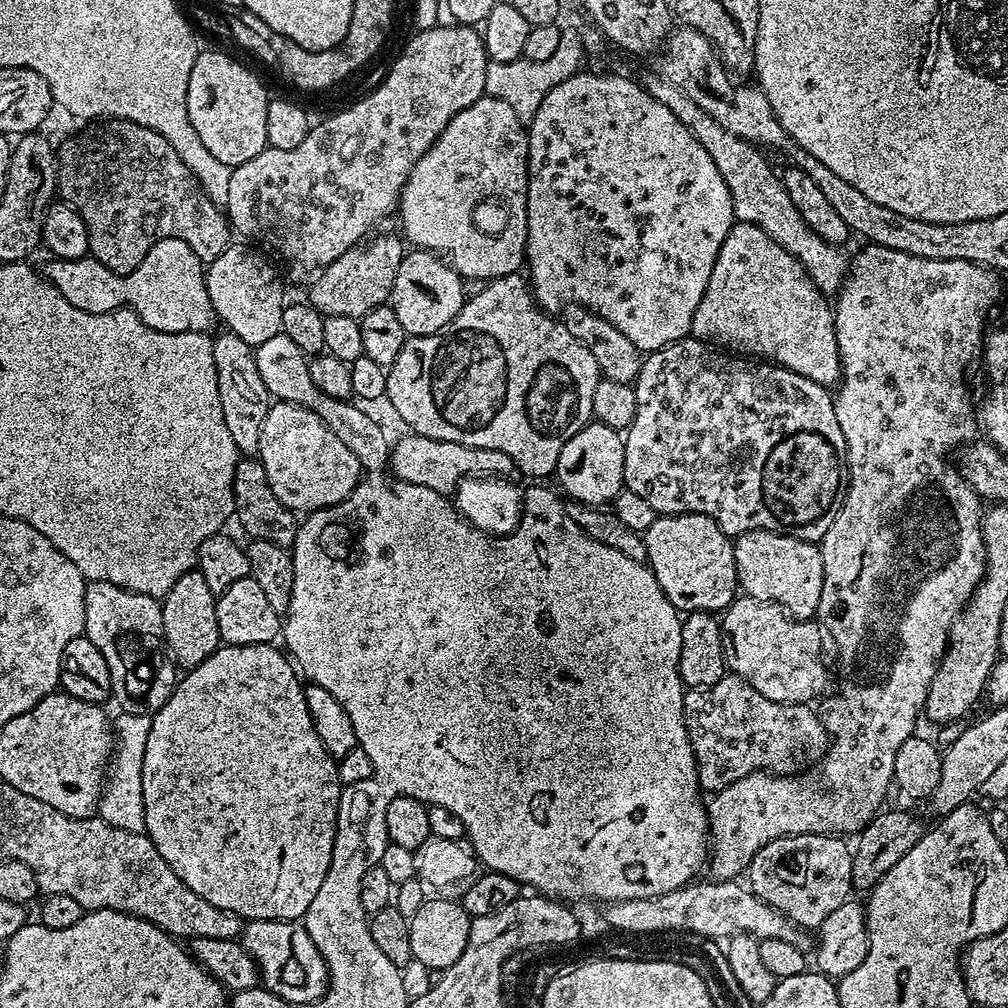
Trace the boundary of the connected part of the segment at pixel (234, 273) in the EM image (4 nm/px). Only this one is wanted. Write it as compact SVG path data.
M237 242L229 243L222 254L211 257L204 277L206 290L216 312L216 320L238 338L249 342L261 342L282 332L282 314L286 297L272 264L255 247L243 248Z

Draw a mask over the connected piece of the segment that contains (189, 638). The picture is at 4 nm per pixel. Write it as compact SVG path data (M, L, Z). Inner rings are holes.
M199 570L182 574L174 586L162 598L162 622L164 623L164 643L175 663L187 670L198 666L210 654L222 647L218 630L218 614L216 613L217 596L206 586L206 578L202 578Z

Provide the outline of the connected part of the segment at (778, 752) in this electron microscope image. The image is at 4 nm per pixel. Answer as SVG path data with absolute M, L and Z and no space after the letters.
M731 674L724 675L721 680L714 682L714 686L709 688L690 688L684 693L684 724L688 728L688 737L690 738L690 746L696 755L696 769L698 770L698 782L701 789L705 793L715 794L723 790L726 786L730 786L730 782L738 782L738 778L746 778L751 772L771 772L773 774L792 774L804 764L804 756L812 762L819 761L820 757L828 751L830 737L824 728L823 722L815 711L811 712L808 704L779 704L778 702L770 702L770 698L762 698L762 694L758 694L758 690L754 690L754 686L750 686L750 682L746 682L741 676Z

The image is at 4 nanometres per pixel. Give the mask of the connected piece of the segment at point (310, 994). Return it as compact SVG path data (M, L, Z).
M250 920L242 933L244 948L256 959L263 987L268 988L289 1006L311 1004L322 998L328 989L328 967L314 946L314 938L304 929L303 923L290 920Z

